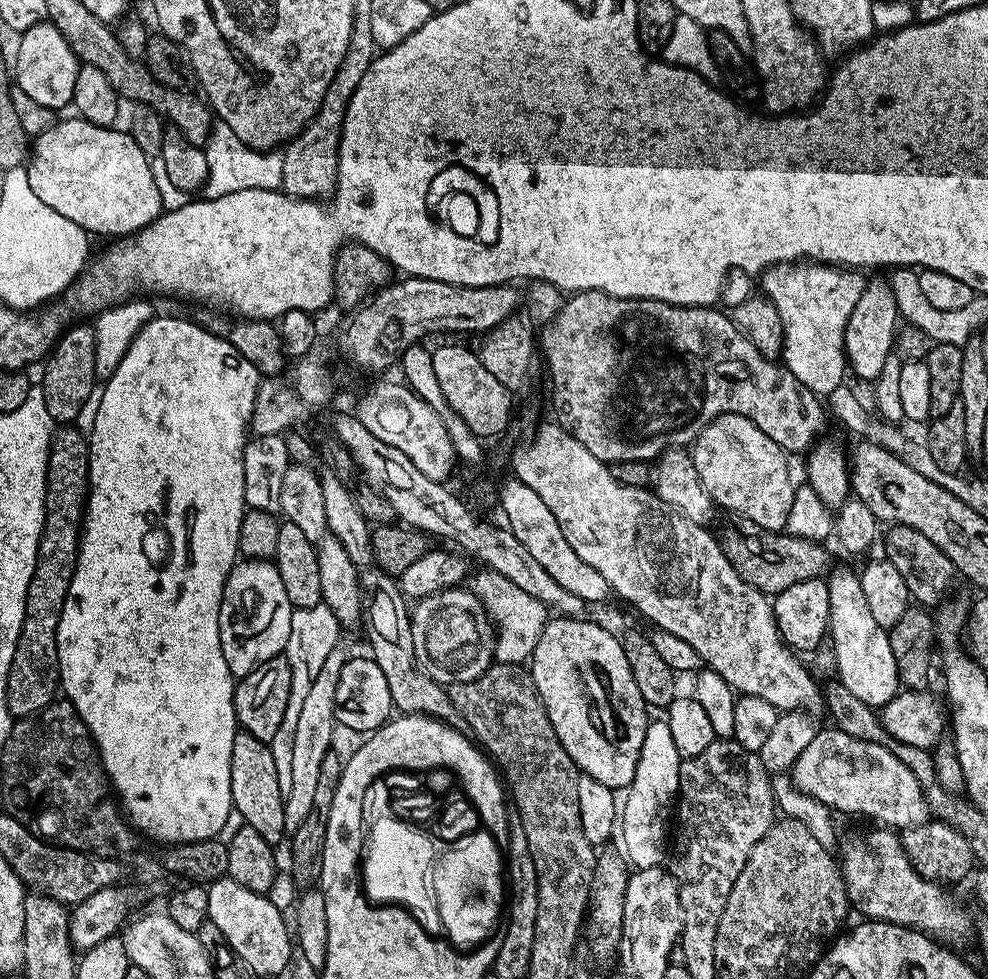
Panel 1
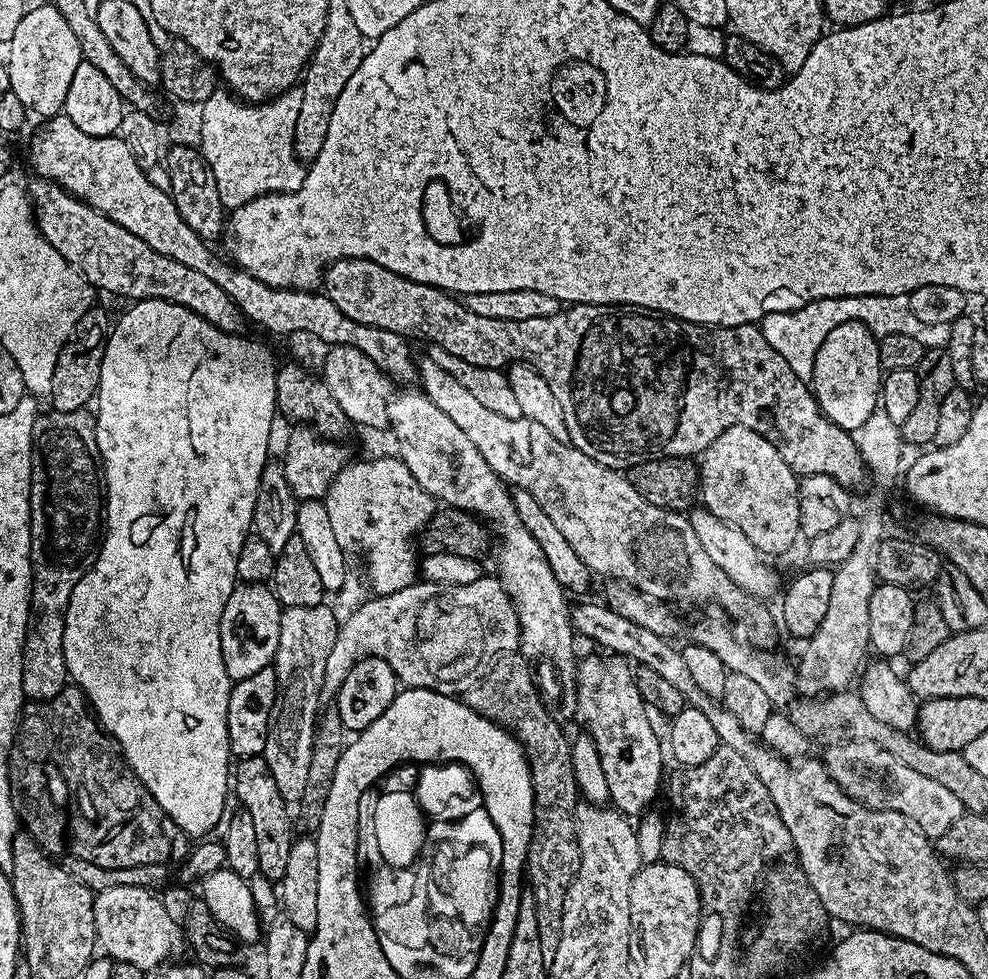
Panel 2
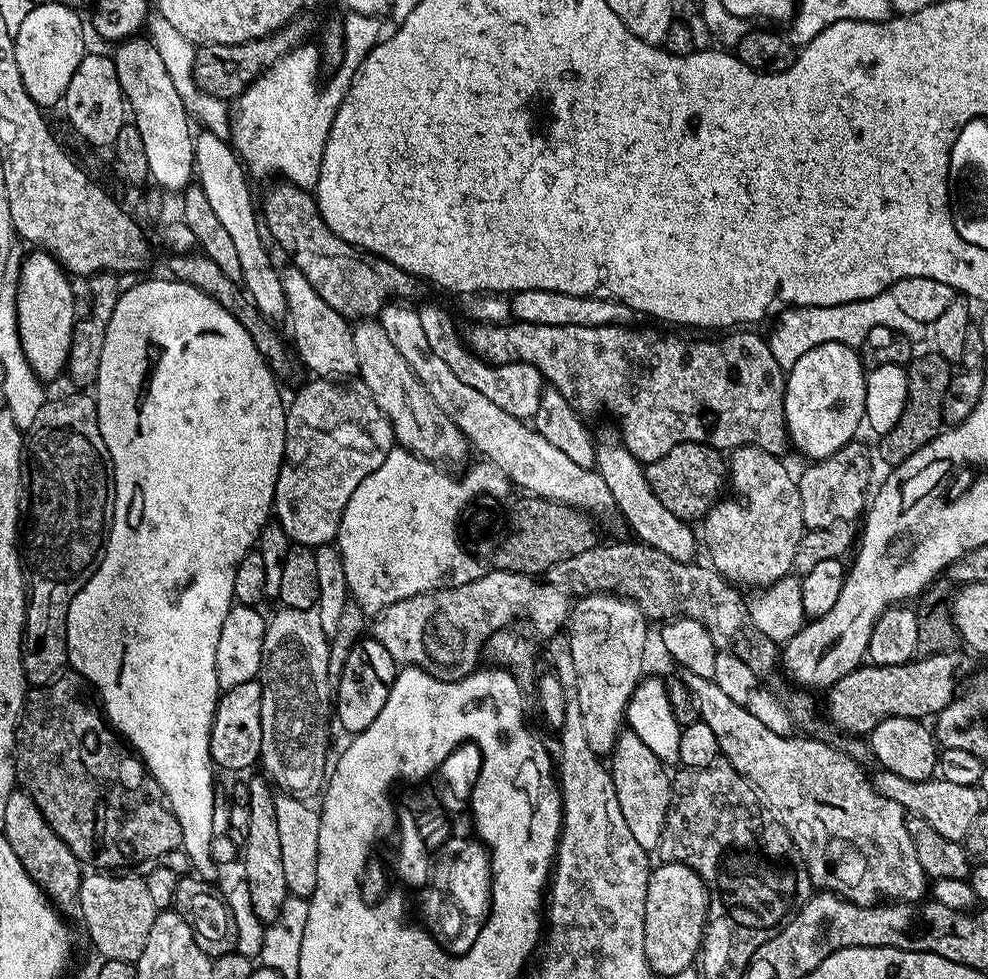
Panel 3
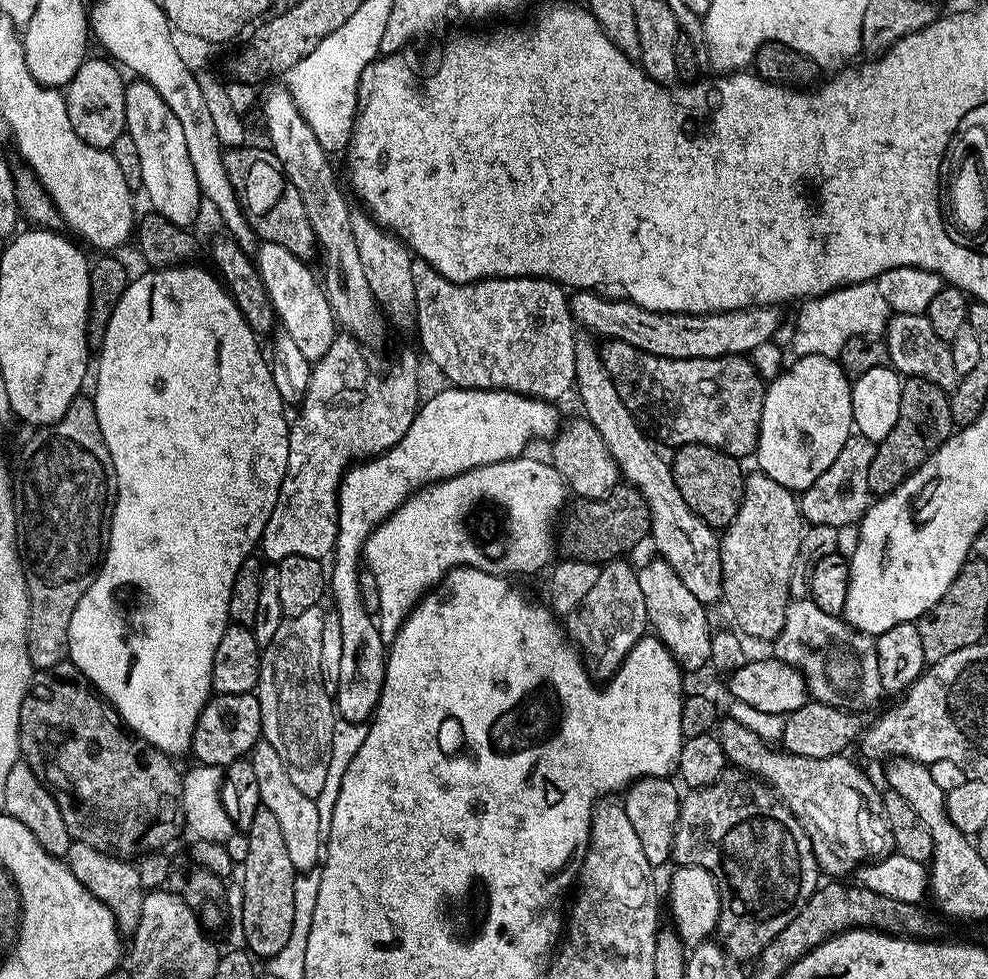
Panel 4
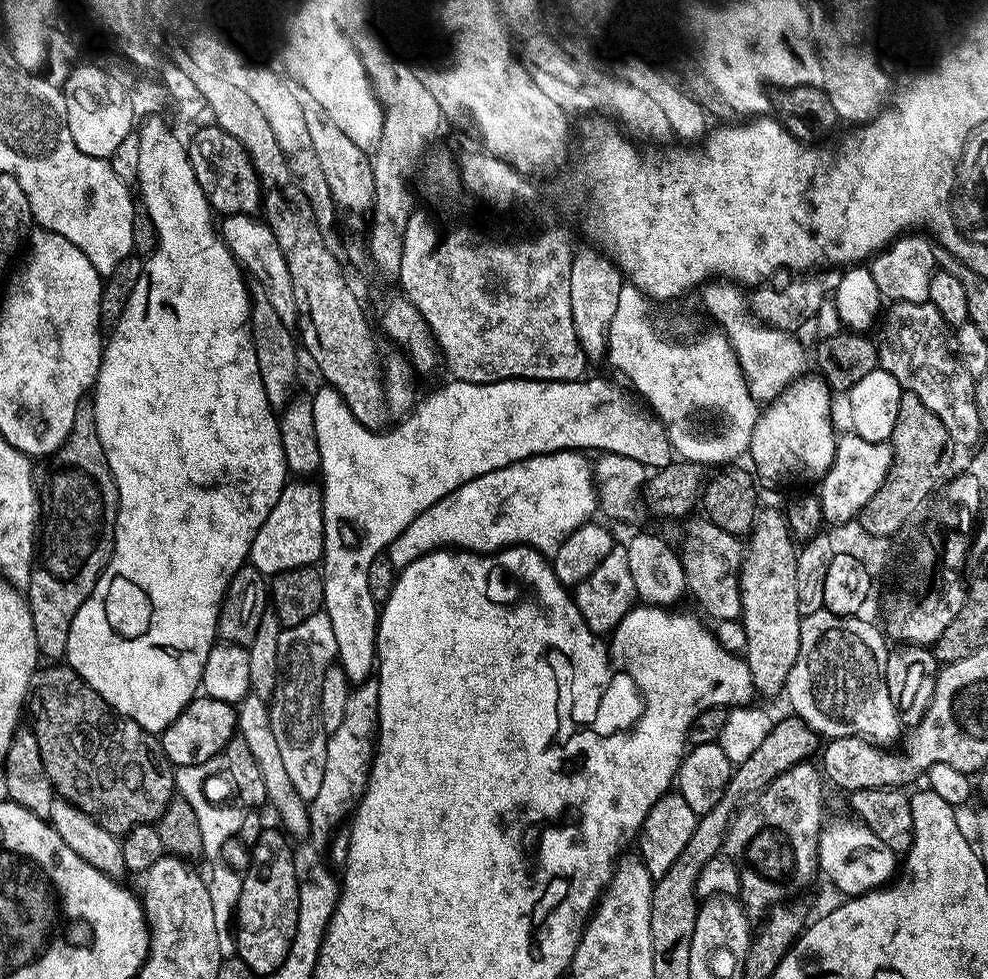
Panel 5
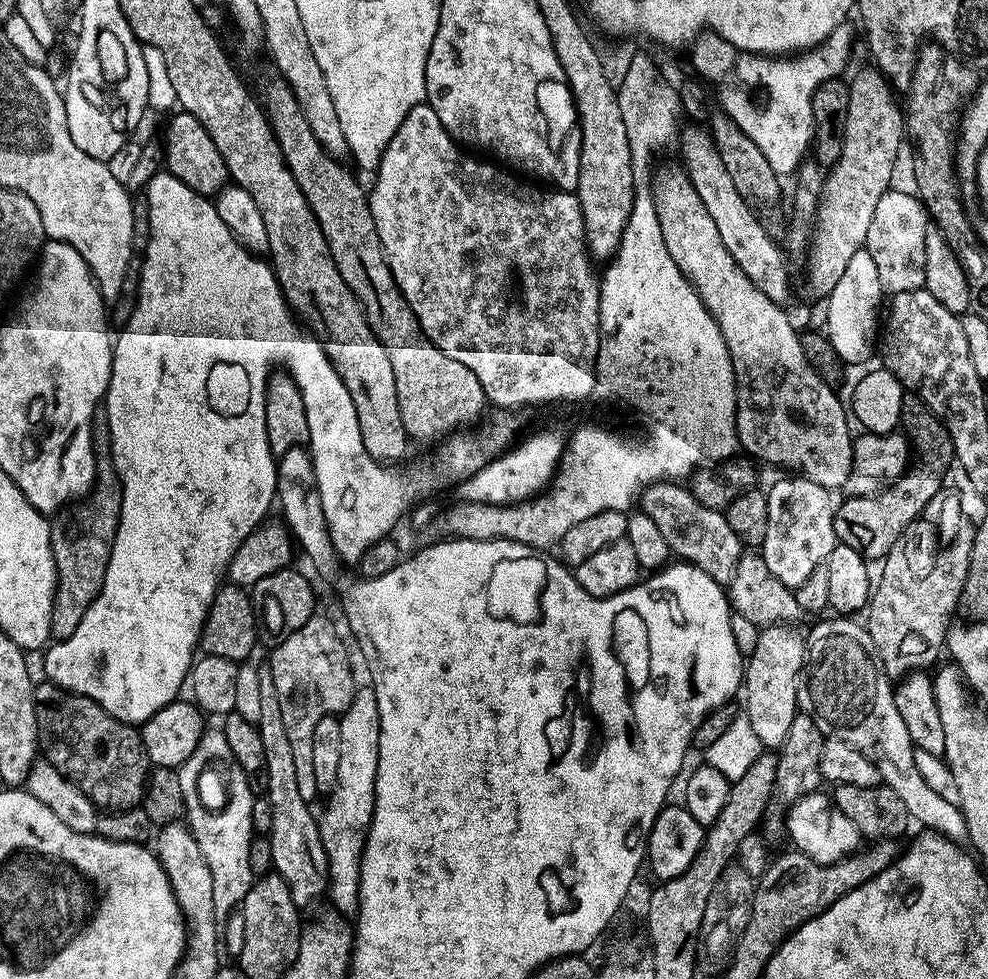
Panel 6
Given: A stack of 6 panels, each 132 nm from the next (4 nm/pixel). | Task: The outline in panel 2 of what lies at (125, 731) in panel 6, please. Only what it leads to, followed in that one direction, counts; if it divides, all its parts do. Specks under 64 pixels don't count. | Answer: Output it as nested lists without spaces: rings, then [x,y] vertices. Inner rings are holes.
[[[69,686],[49,700],[25,703],[16,736],[8,750],[8,781],[16,819],[35,840],[52,840],[64,832],[67,855],[106,868],[143,863],[179,865],[190,853],[190,837],[158,806],[154,794],[132,772],[120,743],[104,731],[82,689]]]

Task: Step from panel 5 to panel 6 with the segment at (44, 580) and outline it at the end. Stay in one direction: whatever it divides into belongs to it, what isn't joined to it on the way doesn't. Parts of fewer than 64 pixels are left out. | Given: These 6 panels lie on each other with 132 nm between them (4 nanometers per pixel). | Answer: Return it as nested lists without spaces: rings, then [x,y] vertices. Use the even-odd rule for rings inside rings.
[[[98,410],[92,415],[92,449],[96,451],[99,459],[96,461],[96,483],[93,484],[91,492],[67,510],[61,511],[51,521],[52,557],[56,563],[56,593],[50,626],[52,636],[56,640],[70,638],[70,634],[78,630],[78,622],[86,618],[86,610],[90,610],[94,598],[102,590],[106,566],[110,562],[120,521],[122,490],[116,467],[112,464],[112,439],[108,429],[108,415],[103,410]]]

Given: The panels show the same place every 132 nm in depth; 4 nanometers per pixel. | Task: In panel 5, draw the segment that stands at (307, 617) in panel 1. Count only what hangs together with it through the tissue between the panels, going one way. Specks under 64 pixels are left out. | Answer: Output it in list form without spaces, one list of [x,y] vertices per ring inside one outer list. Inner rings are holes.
[[[323,610],[306,618],[306,622],[298,622],[298,626],[281,631],[278,638],[280,677],[268,706],[270,730],[274,730],[286,775],[306,802],[317,797],[325,773],[329,733],[324,731],[320,721],[320,695],[324,672],[335,660],[334,626],[330,626],[330,618]]]

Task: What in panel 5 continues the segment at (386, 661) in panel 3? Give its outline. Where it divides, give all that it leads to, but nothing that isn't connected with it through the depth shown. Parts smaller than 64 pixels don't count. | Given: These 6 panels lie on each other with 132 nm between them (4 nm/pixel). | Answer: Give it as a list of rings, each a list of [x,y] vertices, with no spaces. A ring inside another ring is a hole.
[[[453,379],[451,381],[452,384],[442,385],[437,392],[430,393],[425,400],[423,397],[417,403],[416,407],[412,409],[411,413],[397,423],[400,425],[393,432],[388,432],[389,430],[372,432],[366,426],[362,426],[362,422],[358,422],[358,418],[348,420],[348,416],[352,411],[348,409],[344,399],[337,394],[334,388],[327,386],[321,387],[321,392],[317,396],[314,396],[312,400],[312,413],[314,414],[314,422],[318,430],[318,446],[320,447],[319,475],[321,477],[324,476],[324,484],[322,483],[322,499],[324,502],[324,554],[322,559],[324,607],[322,610],[330,618],[330,626],[334,626],[336,660],[340,665],[340,669],[346,674],[349,682],[356,686],[360,685],[368,677],[373,675],[374,669],[378,664],[378,657],[376,655],[378,603],[371,596],[370,592],[368,573],[370,573],[371,563],[382,556],[382,553],[399,538],[402,530],[406,530],[406,526],[410,526],[410,522],[414,522],[414,518],[418,518],[418,514],[430,510],[430,506],[434,506],[434,502],[446,498],[446,494],[458,490],[458,486],[462,486],[479,476],[490,474],[490,470],[502,470],[514,462],[525,460],[531,456],[541,456],[547,452],[570,452],[573,450],[589,450],[588,448],[593,448],[593,453],[596,454],[610,452],[612,454],[622,454],[626,458],[634,458],[634,462],[642,462],[652,470],[665,468],[673,464],[674,453],[672,444],[668,440],[668,429],[664,427],[663,422],[660,421],[660,417],[649,411],[631,391],[628,391],[629,393],[623,392],[618,385],[611,384],[608,380],[588,379],[503,380],[502,382],[494,382],[493,384],[475,384],[474,382]]]

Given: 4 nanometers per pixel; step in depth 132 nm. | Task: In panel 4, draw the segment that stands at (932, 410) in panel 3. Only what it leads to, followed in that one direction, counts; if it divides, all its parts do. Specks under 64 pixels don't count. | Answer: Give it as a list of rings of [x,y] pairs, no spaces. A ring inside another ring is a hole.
[[[909,376],[903,381],[902,410],[898,410],[898,422],[894,422],[894,430],[886,434],[884,440],[876,444],[874,462],[870,462],[870,478],[868,490],[873,497],[879,498],[890,494],[904,481],[938,446],[948,441],[954,431],[950,414],[950,396],[945,389],[926,378]]]

